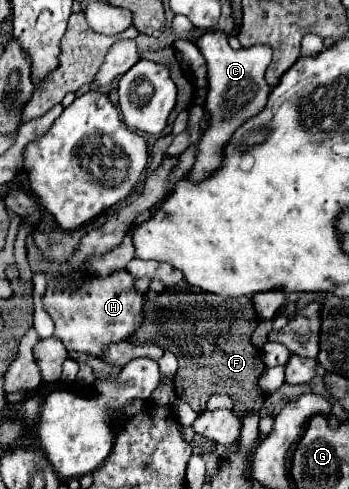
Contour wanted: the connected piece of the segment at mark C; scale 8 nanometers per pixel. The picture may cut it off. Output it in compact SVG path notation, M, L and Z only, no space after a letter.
M205 33L201 39L197 39L197 47L203 53L207 61L207 101L205 109L209 113L209 123L207 129L203 131L201 141L197 143L197 159L195 165L189 171L189 181L197 183L203 181L205 177L211 177L217 169L223 165L223 149L229 143L231 135L251 117L261 113L267 105L267 97L271 87L265 81L265 69L271 63L273 51L269 45L259 45L259 49L249 47L249 49L231 49L227 43L225 33Z

